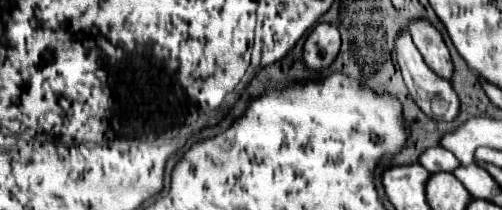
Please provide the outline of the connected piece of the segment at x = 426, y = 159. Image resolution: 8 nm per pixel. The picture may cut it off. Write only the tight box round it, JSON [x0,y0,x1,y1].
[418,146,460,172]

